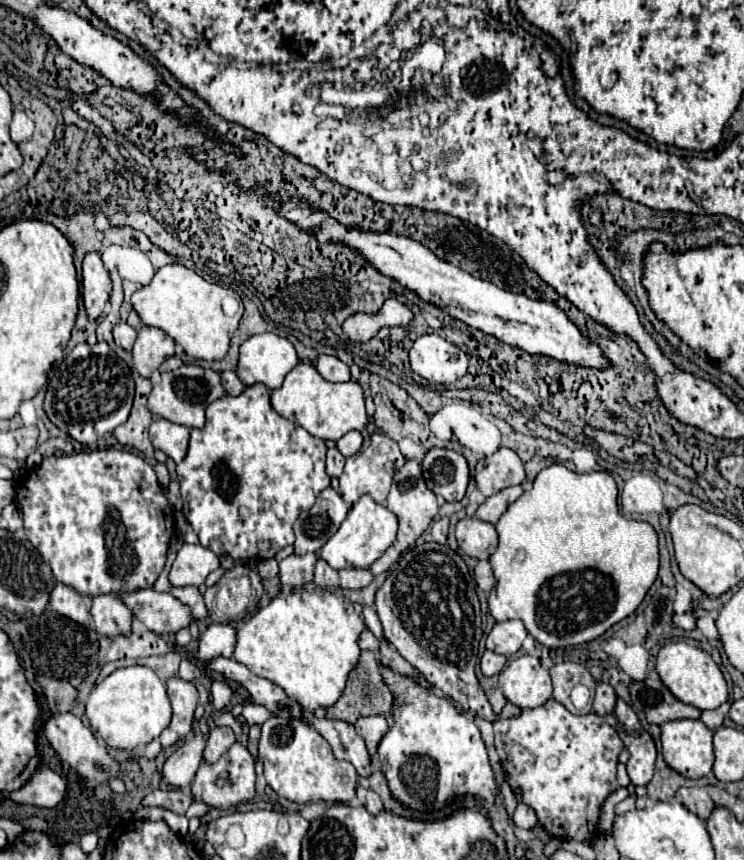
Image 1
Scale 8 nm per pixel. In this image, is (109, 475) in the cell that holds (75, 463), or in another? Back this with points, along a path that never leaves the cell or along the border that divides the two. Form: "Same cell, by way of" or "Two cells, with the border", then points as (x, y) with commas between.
Same cell, by way of (104, 480)

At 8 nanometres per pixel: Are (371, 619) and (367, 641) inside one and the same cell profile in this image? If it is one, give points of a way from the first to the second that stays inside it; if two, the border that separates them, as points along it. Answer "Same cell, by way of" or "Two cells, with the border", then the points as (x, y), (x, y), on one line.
Two cells, with the border (366, 628), (370, 630), (370, 632), (372, 632), (372, 634), (374, 634), (374, 636), (376, 636), (376, 638), (379, 641)

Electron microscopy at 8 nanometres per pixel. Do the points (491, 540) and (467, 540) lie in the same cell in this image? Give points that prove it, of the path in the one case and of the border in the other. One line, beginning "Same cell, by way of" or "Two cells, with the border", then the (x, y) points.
Same cell, by way of (479, 543)

